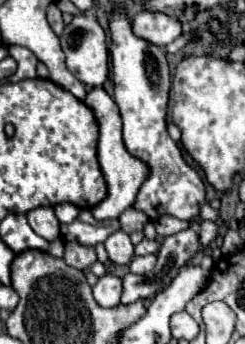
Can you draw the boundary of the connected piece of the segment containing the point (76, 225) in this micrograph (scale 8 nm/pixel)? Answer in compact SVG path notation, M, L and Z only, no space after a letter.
M80 211L76 221L70 225L60 225L60 233L64 241L88 245L88 247L94 247L96 243L104 243L108 235L112 235L116 229L118 229L118 221L108 221L108 223L94 221L90 219L90 211Z

